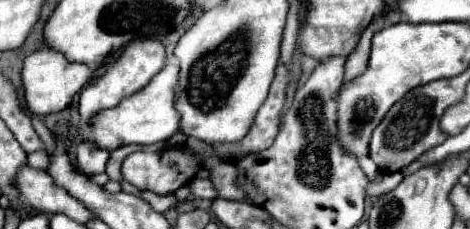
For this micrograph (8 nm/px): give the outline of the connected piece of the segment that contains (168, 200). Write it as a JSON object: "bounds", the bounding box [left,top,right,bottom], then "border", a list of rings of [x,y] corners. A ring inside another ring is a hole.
{"bounds":[138,191,176,213],"border":[[[142,191],[142,193],[138,193],[138,197],[148,201],[152,205],[152,209],[158,211],[158,213],[164,213],[168,207],[176,205],[174,195],[156,195],[156,193],[150,193],[150,191]]]}

